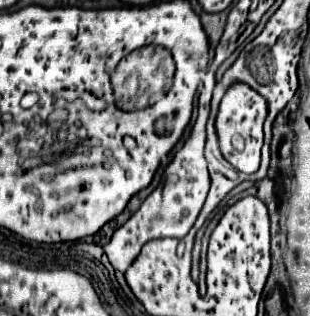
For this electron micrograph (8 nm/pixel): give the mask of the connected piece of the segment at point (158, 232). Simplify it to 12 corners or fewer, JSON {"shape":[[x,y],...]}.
{"shape":[[214,76],[161,185],[107,243],[125,273],[147,241],[183,239],[211,185],[203,149]]}

